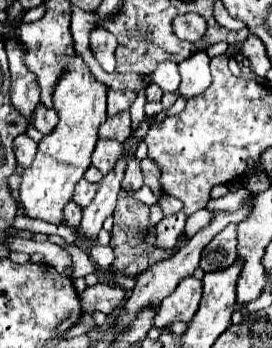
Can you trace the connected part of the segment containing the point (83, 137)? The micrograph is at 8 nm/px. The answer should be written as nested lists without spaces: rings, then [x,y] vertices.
[[[81,56],[61,58],[69,62],[69,70],[57,82],[53,92],[55,112],[59,116],[59,124],[51,134],[47,134],[37,150],[37,156],[29,168],[25,168],[19,186],[19,208],[23,216],[45,220],[49,224],[63,222],[63,208],[73,196],[75,184],[83,178],[85,170],[91,166],[91,152],[97,142],[97,130],[101,122],[107,118],[107,88],[97,82],[89,72],[87,64]]]

